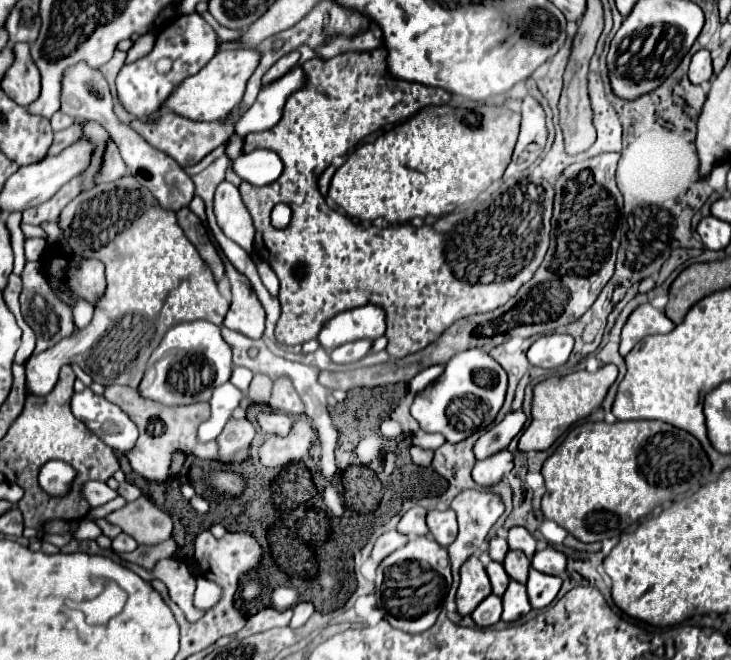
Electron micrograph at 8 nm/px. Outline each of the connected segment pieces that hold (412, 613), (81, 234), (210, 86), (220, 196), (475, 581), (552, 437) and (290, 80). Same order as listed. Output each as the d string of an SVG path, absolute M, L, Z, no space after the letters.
M416 537L388 555L380 567L384 569L382 607L386 609L386 621L406 633L422 633L430 629L442 611L444 597L452 583L446 549L430 537Z
M124 175L122 179L82 191L60 213L60 227L78 257L80 255L94 257L106 265L108 287L102 301L96 305L94 317L86 329L74 331L68 339L62 339L54 347L26 361L26 395L36 397L48 395L58 381L62 365L68 363L76 363L96 383L104 387L126 385L136 389L142 381L146 361L150 359L152 351L158 347L158 343L162 341L162 337L170 327L182 321L196 321L196 319L222 325L230 301L222 297L222 293L218 291L210 267L206 267L196 247L186 239L184 231L178 227L176 213L164 211L164 207L154 199L154 195L146 191L146 187L142 187L142 183L138 183L132 175Z
M242 49L242 51L218 51L194 77L184 79L178 91L174 91L164 103L166 109L188 117L192 121L222 121L228 119L230 113L240 105L242 95L246 91L246 81L254 73L260 63L262 53L258 49Z
M228 181L220 183L216 189L214 207L218 225L224 229L226 236L250 253L254 245L254 225L250 213L246 211L246 205L242 203L238 187Z
M470 557L462 565L460 575L462 581L456 593L456 605L460 615L470 615L478 607L478 603L482 603L492 593L492 587L484 565L476 557Z
M604 365L596 373L576 371L564 377L550 377L534 385L532 397L532 421L528 429L522 433L518 449L520 451L544 451L548 449L560 435L568 431L568 427L584 417L588 417L600 403L604 401L610 385L618 377L616 365Z
M294 67L282 79L264 87L260 91L256 103L246 113L242 113L240 119L236 121L236 127L234 127L236 133L240 137L246 137L248 133L274 127L274 123L280 121L280 117L282 117L282 107L286 103L286 97L290 95L290 91L294 93L302 85L302 81L304 81L302 77L304 77L302 69Z

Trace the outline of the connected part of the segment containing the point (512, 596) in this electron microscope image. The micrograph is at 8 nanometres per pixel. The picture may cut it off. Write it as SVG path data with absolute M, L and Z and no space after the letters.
M510 581L504 597L504 611L502 611L502 621L506 623L514 623L518 619L522 619L524 615L530 613L530 603L528 603L528 593L526 593L526 585L518 583L518 581Z

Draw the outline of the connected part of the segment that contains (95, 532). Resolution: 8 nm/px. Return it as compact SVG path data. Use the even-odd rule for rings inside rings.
M82 519L80 521L80 527L76 531L76 539L96 539L100 533L102 533L102 529L94 521Z

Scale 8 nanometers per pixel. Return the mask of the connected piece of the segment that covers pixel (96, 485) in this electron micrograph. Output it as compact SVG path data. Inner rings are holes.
M91 480L82 485L82 497L88 501L91 508L102 506L117 495L117 491L111 489L105 482Z

